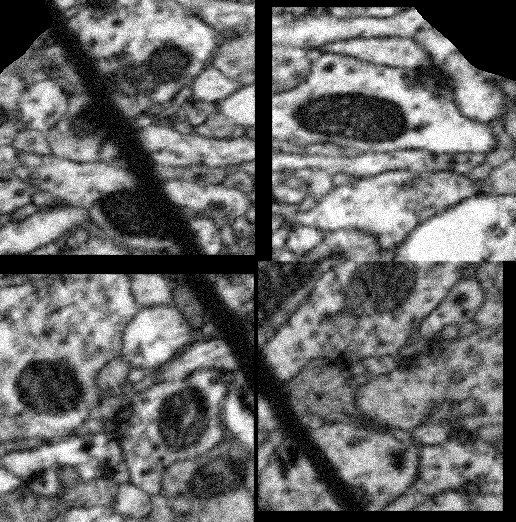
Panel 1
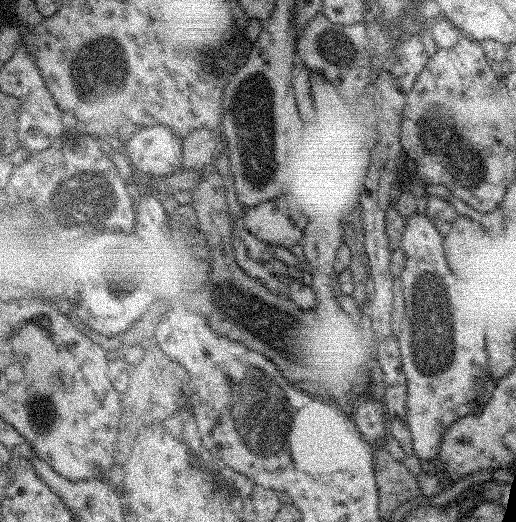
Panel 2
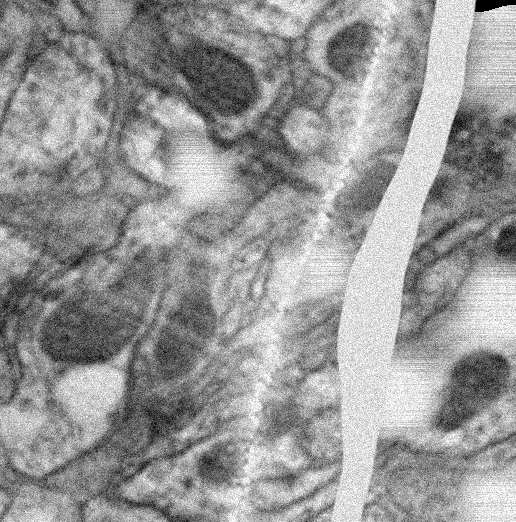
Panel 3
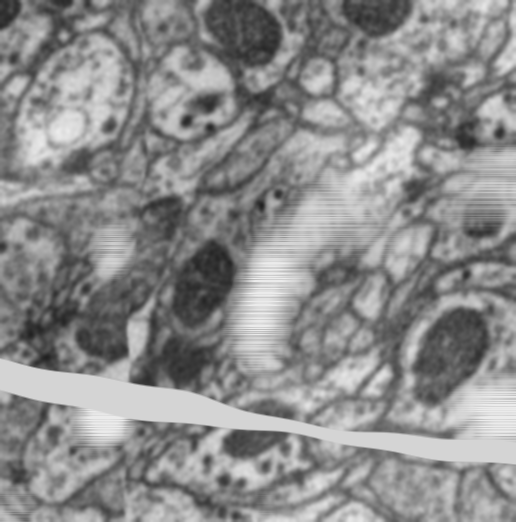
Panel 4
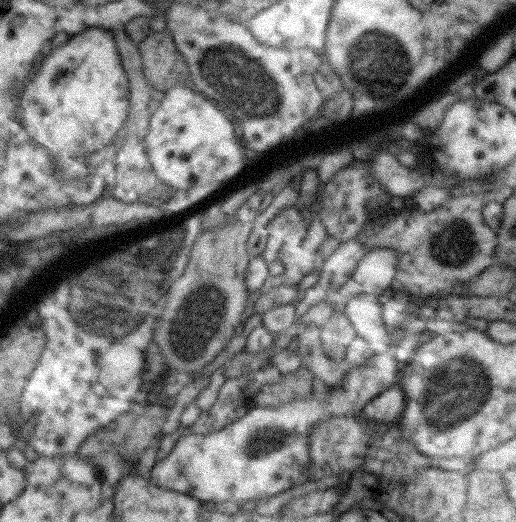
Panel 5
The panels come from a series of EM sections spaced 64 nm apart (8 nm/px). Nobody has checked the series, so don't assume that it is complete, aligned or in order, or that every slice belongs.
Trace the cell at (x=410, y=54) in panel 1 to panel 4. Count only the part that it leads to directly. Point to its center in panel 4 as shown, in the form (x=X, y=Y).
(x=464, y=350)

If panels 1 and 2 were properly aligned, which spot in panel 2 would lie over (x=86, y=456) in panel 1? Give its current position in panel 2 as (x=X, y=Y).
(x=37, y=116)

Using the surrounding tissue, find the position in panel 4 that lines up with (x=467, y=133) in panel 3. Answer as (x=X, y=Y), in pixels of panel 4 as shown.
(x=445, y=100)

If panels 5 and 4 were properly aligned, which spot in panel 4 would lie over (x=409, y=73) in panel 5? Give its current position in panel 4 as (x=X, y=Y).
(x=404, y=11)

